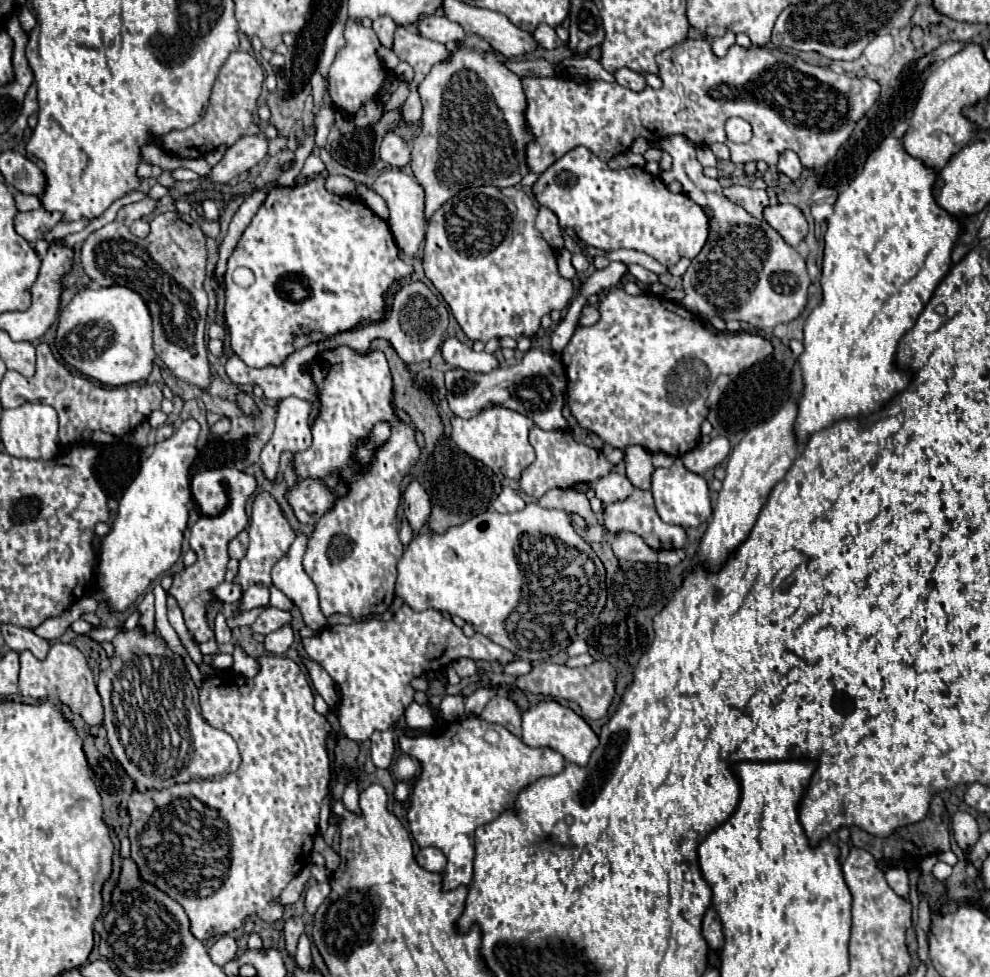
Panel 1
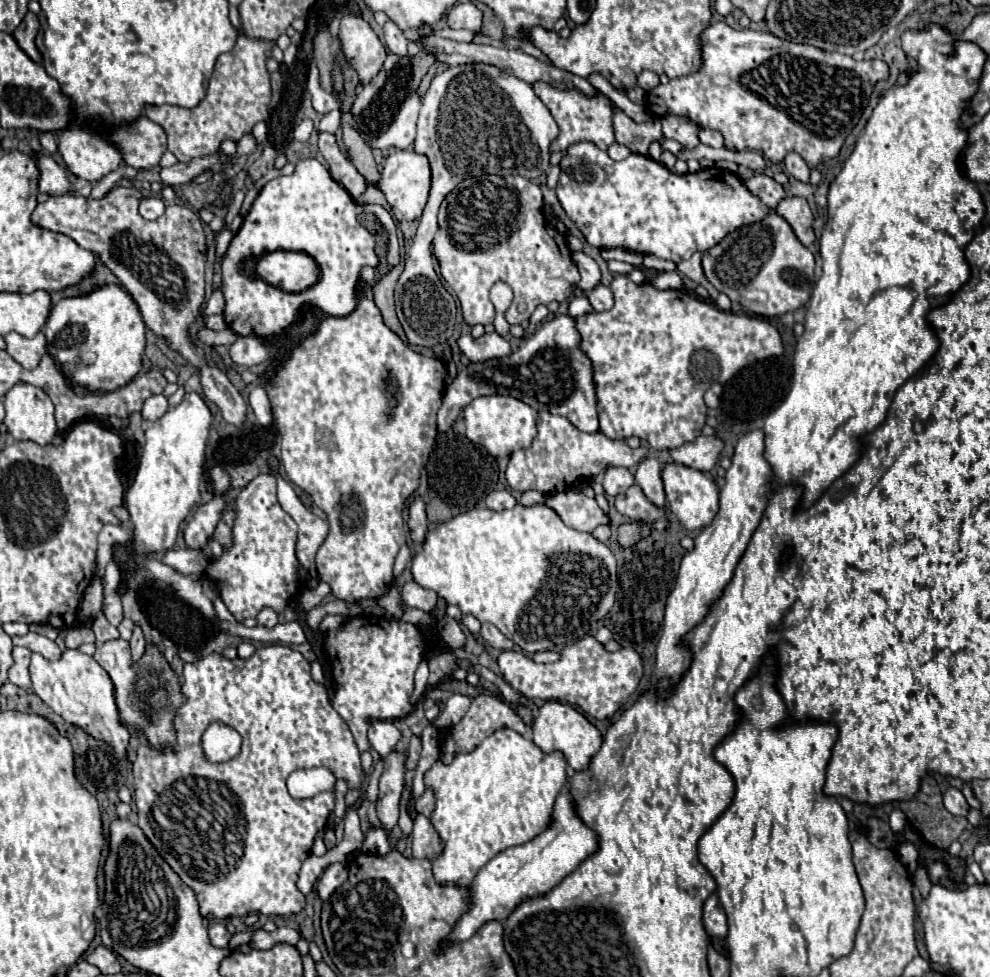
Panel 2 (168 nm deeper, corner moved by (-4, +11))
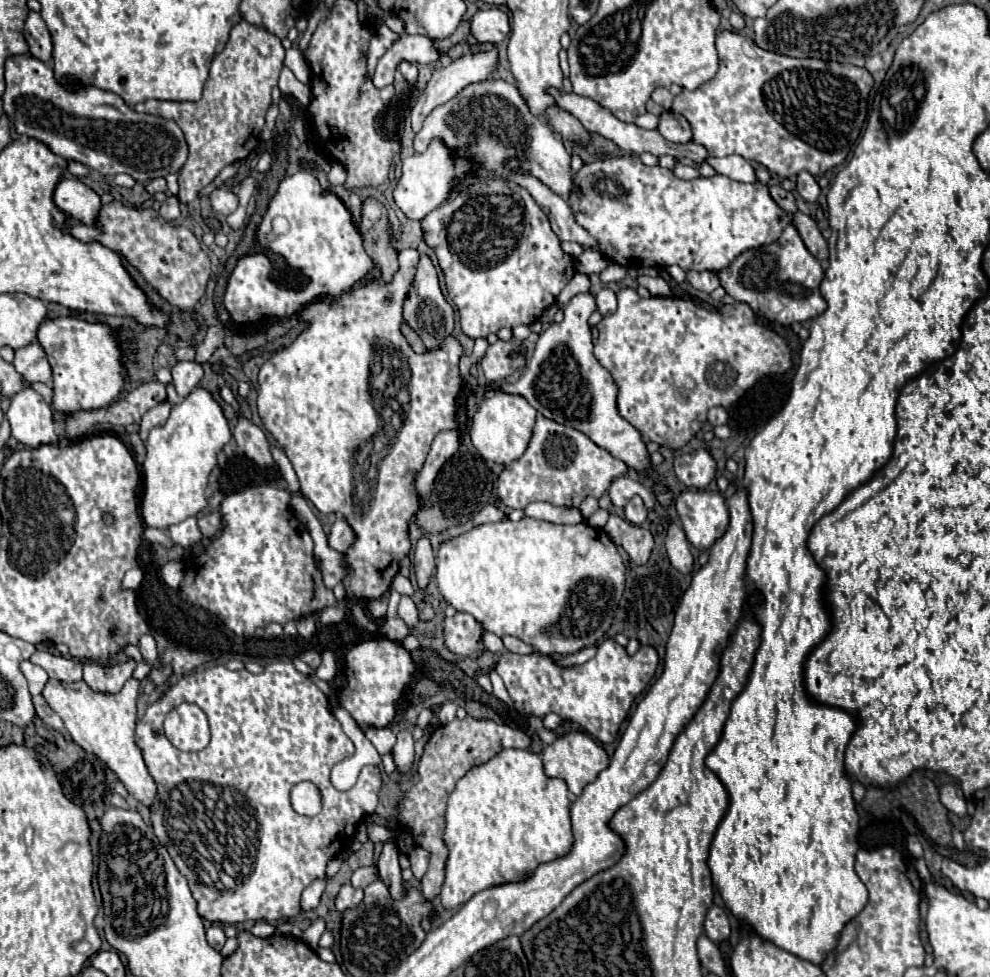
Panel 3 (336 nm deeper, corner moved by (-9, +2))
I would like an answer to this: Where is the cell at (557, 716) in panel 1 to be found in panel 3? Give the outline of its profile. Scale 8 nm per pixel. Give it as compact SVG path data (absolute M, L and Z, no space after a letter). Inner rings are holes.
M573 729L569 733L559 733L555 737L555 741L551 745L547 745L541 753L543 765L545 765L545 773L549 777L561 777L567 781L567 787L573 795L581 795L581 791L593 783L597 779L597 775L609 767L609 757L605 753L605 749L601 747L601 743L597 743L591 735Z

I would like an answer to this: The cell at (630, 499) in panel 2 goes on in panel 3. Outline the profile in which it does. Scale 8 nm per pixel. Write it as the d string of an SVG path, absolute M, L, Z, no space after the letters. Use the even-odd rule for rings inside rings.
M633 497L627 505L625 505L625 519L633 525L641 525L647 519L647 507L643 505L641 497Z

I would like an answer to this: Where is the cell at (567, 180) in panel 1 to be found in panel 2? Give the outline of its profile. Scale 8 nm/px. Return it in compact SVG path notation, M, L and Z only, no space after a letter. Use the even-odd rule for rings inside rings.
M592 142L572 144L560 166L558 200L586 242L596 248L624 248L682 262L690 260L694 252L706 252L720 244L728 232L770 214L770 208L744 188L738 174L716 166L678 176L640 154L616 162Z

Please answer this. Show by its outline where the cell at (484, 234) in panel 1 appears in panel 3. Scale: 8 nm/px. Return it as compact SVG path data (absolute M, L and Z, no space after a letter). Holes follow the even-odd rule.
M481 179L463 189L449 205L437 207L423 221L425 243L433 247L439 265L445 273L449 297L457 305L461 329L467 337L487 337L501 327L531 325L539 315L551 307L561 289L575 275L575 259L561 249L561 241L549 227L549 219L539 209L537 201L527 189L515 187L507 179Z

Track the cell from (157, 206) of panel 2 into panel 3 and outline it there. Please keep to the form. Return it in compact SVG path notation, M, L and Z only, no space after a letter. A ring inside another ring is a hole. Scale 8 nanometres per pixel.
M173 195L173 197L167 197L163 203L161 203L161 207L159 207L159 215L163 217L163 219L167 219L167 221L173 221L173 219L177 219L179 217L179 199Z

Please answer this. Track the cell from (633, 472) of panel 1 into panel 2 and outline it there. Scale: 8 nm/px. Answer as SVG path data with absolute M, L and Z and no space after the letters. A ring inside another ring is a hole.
M646 458L638 464L636 482L640 484L644 496L656 504L658 508L666 508L666 494L662 486L662 468L660 462L654 458Z

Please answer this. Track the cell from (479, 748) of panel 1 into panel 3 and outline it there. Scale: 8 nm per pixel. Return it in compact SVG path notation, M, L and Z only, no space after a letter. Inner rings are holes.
M503 749L487 763L469 769L457 781L457 787L447 801L447 823L443 839L449 855L445 861L445 881L439 895L443 907L455 909L487 887L519 881L539 863L569 853L573 845L569 805L571 801L567 783L563 779L547 777L541 757L529 749Z

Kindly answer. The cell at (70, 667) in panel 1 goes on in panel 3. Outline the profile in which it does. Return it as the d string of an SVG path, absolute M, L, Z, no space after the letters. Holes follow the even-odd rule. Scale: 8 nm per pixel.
M131 677L119 693L105 693L91 689L85 681L81 683L63 683L49 679L43 697L47 699L49 707L63 719L65 729L71 733L73 741L79 743L85 751L95 753L115 771L119 781L127 787L127 791L141 801L143 805L151 805L155 799L155 781L149 775L141 749L135 743L135 725L137 725L137 695L139 695L141 681Z

